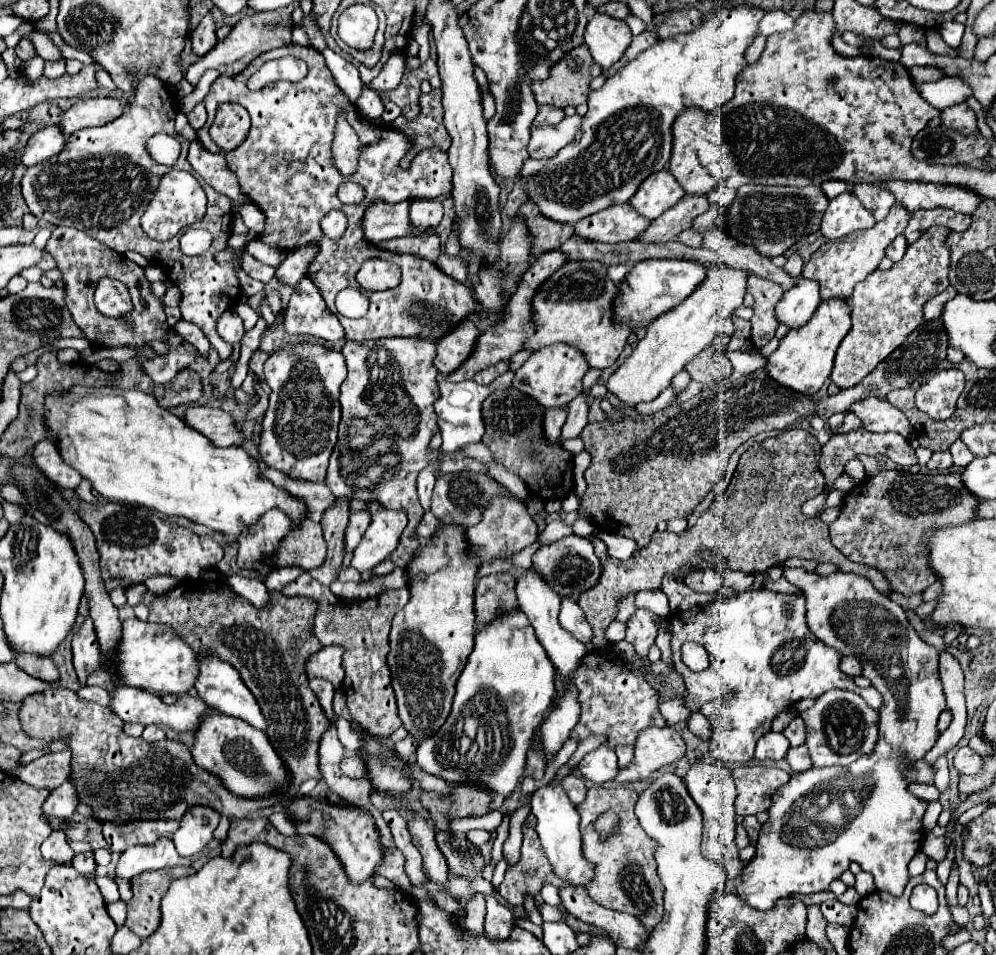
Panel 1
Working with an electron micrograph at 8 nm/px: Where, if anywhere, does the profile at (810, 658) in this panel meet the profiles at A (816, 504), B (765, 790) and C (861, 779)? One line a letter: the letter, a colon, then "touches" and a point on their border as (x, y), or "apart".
A: apart
B: touches (740, 764)
C: touches (813, 633)

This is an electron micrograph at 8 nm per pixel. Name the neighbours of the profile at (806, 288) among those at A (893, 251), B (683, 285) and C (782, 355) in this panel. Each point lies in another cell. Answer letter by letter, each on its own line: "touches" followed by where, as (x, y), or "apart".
A: apart
B: apart
C: touches (808, 319)

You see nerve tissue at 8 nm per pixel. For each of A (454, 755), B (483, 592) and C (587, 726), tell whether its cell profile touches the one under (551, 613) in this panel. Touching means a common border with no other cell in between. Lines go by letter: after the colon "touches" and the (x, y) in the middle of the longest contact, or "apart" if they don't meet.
A: touches (539, 640)
B: touches (514, 590)
C: touches (576, 667)

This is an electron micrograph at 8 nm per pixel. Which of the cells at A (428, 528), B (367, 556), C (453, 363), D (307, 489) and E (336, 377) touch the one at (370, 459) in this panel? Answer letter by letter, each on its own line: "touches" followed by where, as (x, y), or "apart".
A: touches (415, 529)
B: touches (404, 529)
C: touches (433, 360)
D: touches (329, 489)
E: touches (340, 415)

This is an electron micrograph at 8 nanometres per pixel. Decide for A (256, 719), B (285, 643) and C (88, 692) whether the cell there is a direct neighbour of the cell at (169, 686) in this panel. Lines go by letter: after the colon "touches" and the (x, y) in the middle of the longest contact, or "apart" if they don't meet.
A: touches (199, 669)
B: touches (177, 634)
C: apart

